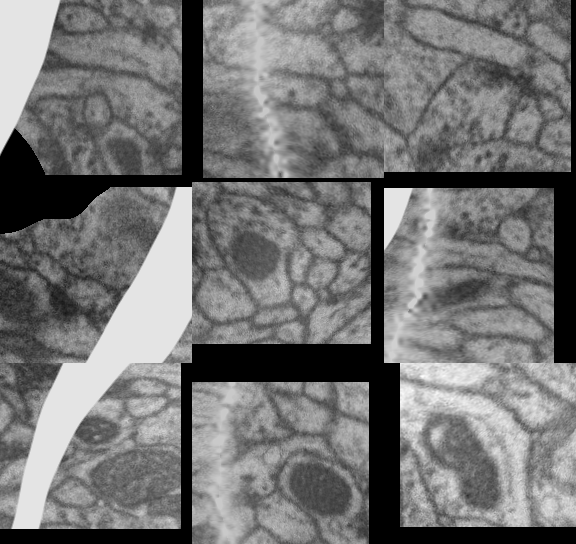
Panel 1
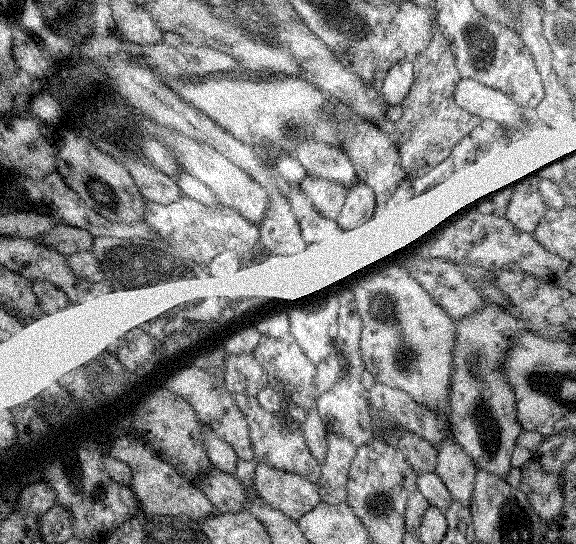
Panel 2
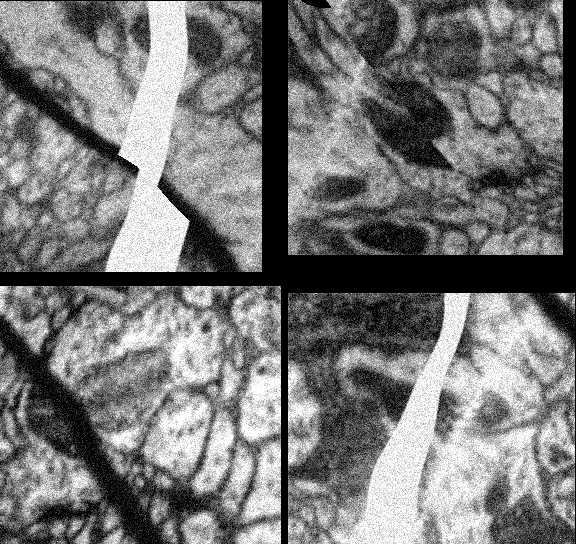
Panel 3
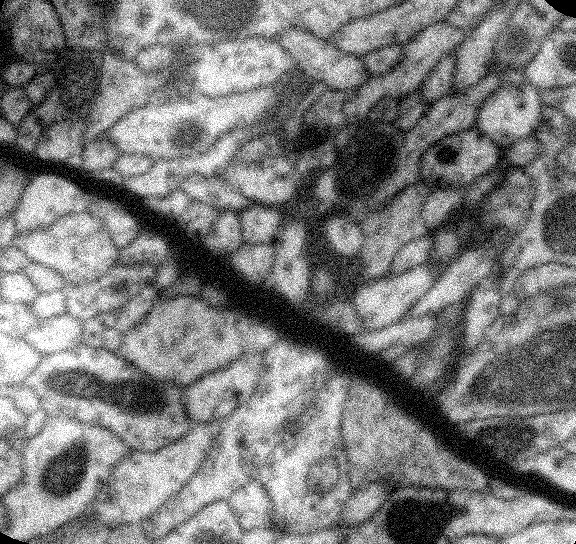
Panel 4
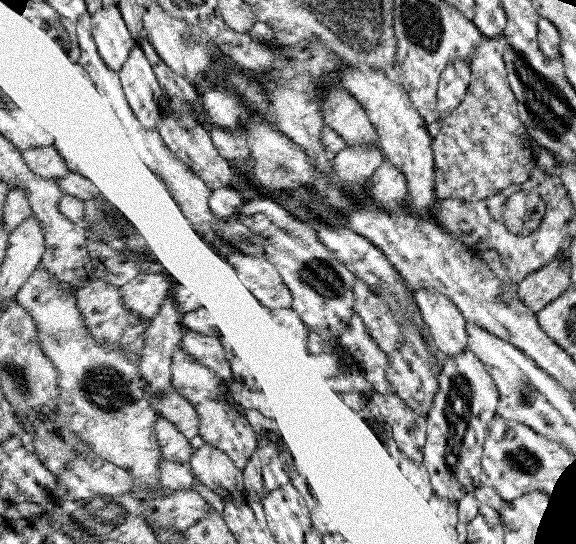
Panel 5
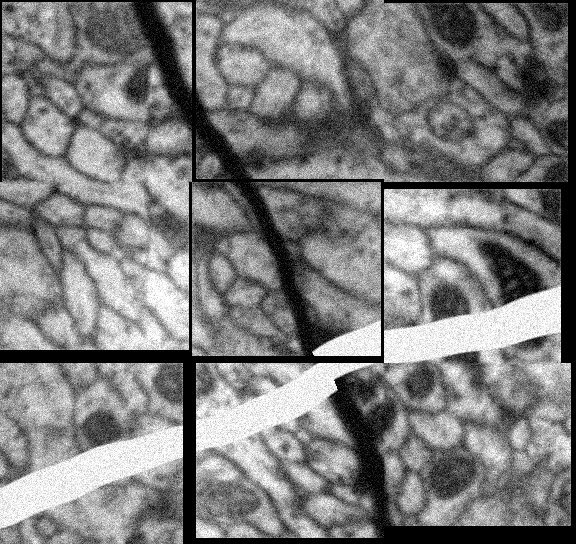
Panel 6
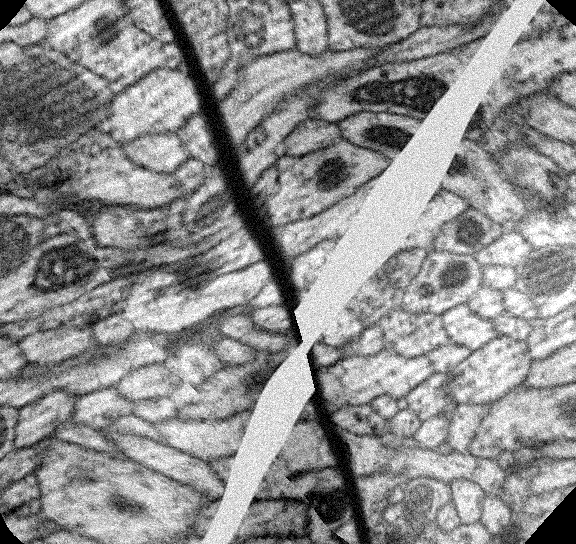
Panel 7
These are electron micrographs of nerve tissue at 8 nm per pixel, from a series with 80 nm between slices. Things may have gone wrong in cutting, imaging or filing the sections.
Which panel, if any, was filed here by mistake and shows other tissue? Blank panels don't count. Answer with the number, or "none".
3

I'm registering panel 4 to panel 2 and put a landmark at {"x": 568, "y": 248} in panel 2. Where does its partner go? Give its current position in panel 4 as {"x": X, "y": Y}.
{"x": 193, "y": 529}

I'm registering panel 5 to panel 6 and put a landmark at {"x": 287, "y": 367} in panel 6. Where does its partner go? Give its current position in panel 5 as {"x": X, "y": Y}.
{"x": 213, "y": 403}

